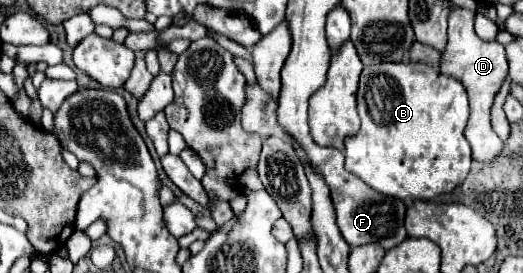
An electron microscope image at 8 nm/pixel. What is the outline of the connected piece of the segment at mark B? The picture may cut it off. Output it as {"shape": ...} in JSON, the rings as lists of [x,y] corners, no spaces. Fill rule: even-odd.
{"shape":[[[375,63],[373,67],[365,67],[361,71],[361,79],[359,79],[359,91],[357,91],[357,111],[361,117],[361,129],[357,131],[357,135],[351,135],[349,139],[345,139],[345,169],[351,171],[353,175],[357,175],[359,179],[363,179],[369,187],[373,187],[375,191],[387,195],[387,197],[397,197],[397,199],[433,199],[437,195],[443,193],[451,193],[457,185],[461,185],[469,173],[471,167],[471,147],[463,135],[467,117],[469,117],[469,107],[467,107],[467,95],[465,95],[465,87],[461,87],[461,83],[457,83],[457,79],[451,79],[449,75],[443,75],[437,67],[429,67],[425,63]]]}

